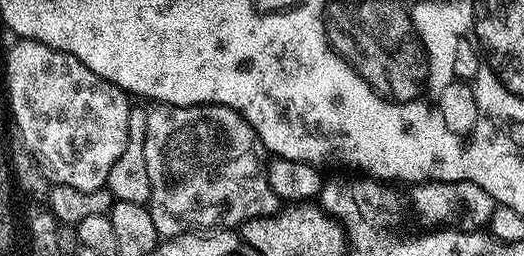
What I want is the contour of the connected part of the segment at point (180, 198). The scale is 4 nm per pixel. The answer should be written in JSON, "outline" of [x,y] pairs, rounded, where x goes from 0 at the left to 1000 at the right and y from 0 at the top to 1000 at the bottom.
{"outline":[[[288,406],[279,426],[275,637],[282,637],[282,699],[290,715],[282,813],[309,934],[365,902],[458,887],[490,848],[517,848],[534,813],[529,762],[511,730],[508,578],[471,473],[448,426],[426,410]]]}

